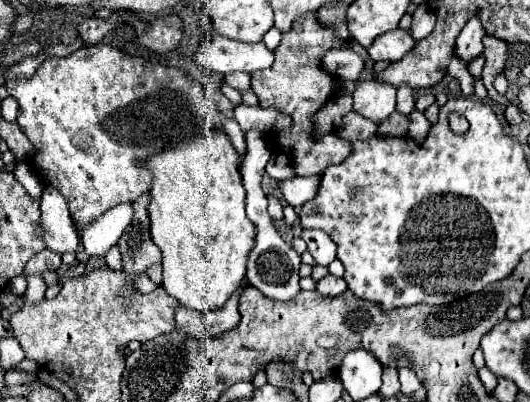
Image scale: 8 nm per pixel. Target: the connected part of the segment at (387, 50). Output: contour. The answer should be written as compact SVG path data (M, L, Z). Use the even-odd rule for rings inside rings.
M396 28L392 32L386 32L378 36L372 46L368 48L368 54L372 60L388 60L388 62L398 62L402 60L412 48L416 46L416 40L412 38L410 30Z

